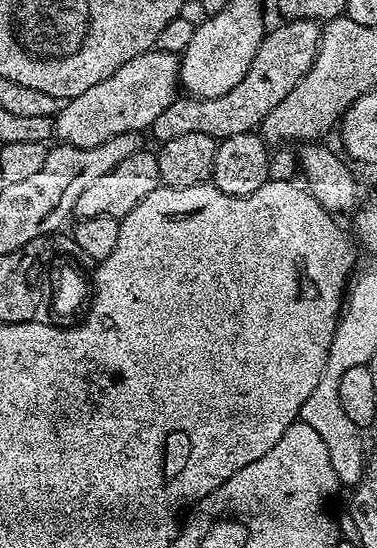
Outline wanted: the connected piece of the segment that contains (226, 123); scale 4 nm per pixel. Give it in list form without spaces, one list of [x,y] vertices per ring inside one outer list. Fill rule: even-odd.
[[[294,19],[281,23],[272,32],[266,32],[257,49],[257,57],[253,57],[253,65],[249,65],[249,73],[229,89],[229,93],[221,93],[221,97],[209,97],[208,99],[197,99],[194,97],[176,97],[153,121],[149,128],[149,135],[155,138],[156,144],[165,141],[173,141],[173,137],[182,137],[185,133],[205,133],[205,137],[213,137],[216,141],[237,137],[237,133],[249,133],[255,131],[263,122],[263,118],[281,103],[296,87],[297,81],[305,75],[312,67],[316,57],[316,50],[319,48],[320,26],[310,19]]]

